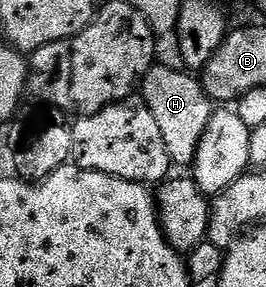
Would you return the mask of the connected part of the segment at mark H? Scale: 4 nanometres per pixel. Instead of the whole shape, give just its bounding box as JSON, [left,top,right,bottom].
[140,64,212,167]

